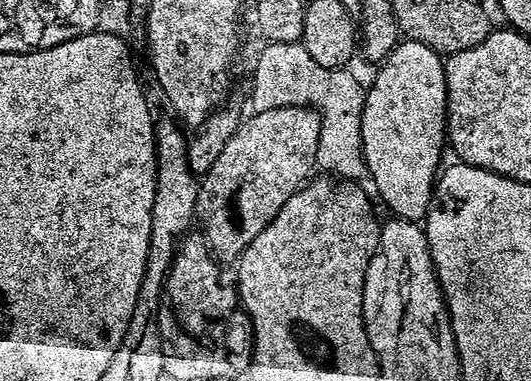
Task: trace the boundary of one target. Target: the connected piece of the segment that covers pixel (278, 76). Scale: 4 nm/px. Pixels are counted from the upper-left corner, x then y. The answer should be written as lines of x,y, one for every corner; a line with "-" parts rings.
288,42
267,43
265,47
266,49
259,54
258,61
254,64
254,85
250,88
250,100
255,104
253,107
257,111
263,112
264,110
276,110
280,106
296,106
297,108
313,106
322,117
317,167
323,168
326,171
323,173
334,178
361,181
361,176
367,175
366,159
362,149
362,135
360,134
360,122
366,101
364,84
361,84
346,68
320,66
320,62
314,61
312,54
308,54
308,50
300,42
296,44

